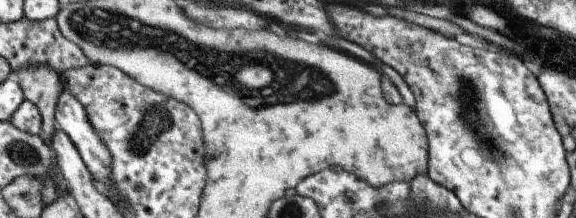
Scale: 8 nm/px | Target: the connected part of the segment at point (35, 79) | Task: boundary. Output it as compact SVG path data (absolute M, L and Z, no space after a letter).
M28 67L17 74L25 98L36 104L41 111L43 136L39 137L53 150L52 140L59 128L56 108L66 88L65 84L60 74L51 67Z

